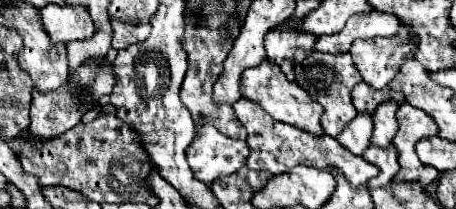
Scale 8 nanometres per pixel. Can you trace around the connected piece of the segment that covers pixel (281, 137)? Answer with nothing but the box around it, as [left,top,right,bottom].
[233,99,377,189]

